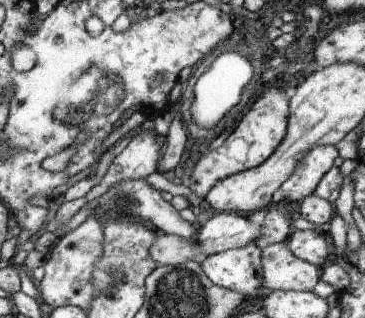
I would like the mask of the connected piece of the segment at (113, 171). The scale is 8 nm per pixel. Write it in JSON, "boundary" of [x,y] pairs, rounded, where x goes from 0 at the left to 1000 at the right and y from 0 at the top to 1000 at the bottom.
{"boundary":[[[419,406],[392,409],[362,431],[348,462],[307,503],[274,579],[233,613],[233,632],[241,638],[274,619],[321,572],[408,557],[430,525],[441,475],[425,421]]]}

